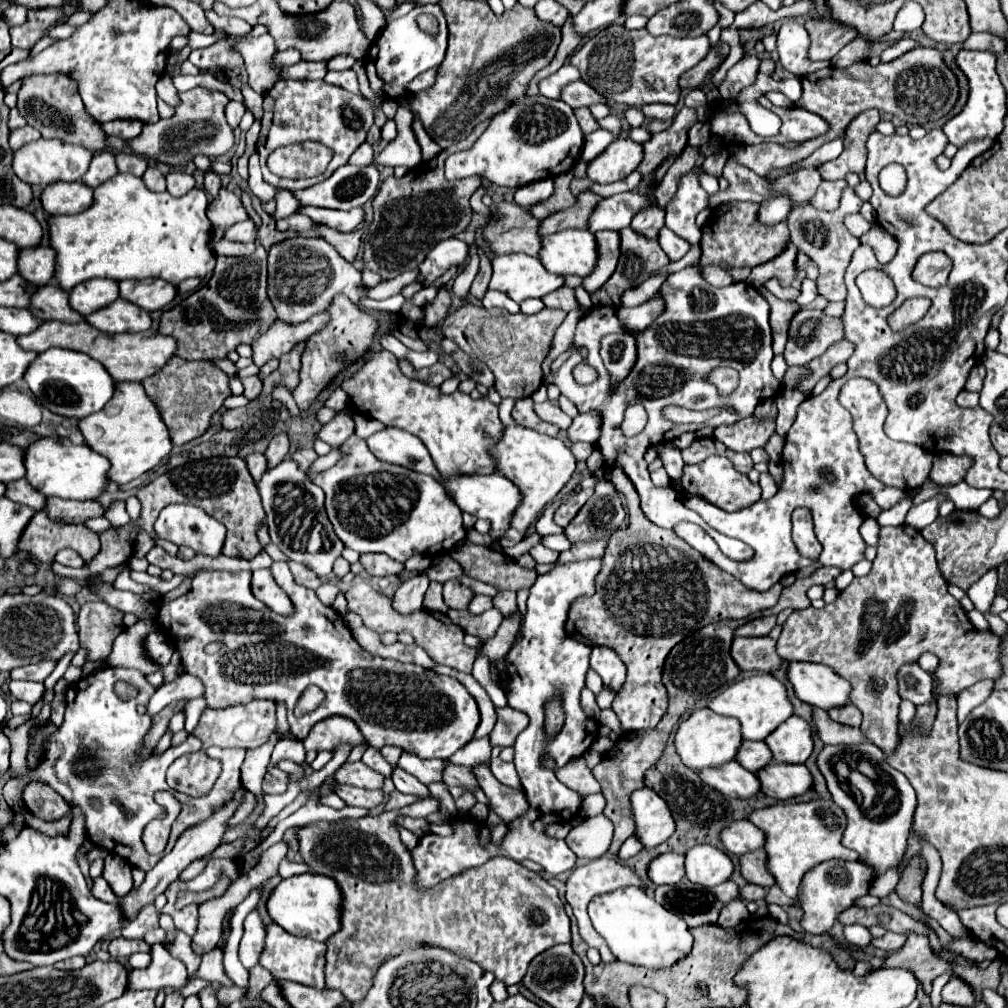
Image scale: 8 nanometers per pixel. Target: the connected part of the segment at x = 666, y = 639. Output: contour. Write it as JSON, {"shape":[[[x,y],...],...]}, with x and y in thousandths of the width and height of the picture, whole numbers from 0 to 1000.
{"shape":[[[607,464],[607,478],[621,494],[625,516],[621,524],[611,526],[601,544],[591,589],[573,595],[565,603],[562,629],[585,641],[603,641],[615,651],[621,661],[621,677],[609,692],[609,706],[621,726],[631,726],[649,722],[661,708],[661,683],[657,683],[655,667],[665,643],[688,629],[688,623],[694,625],[700,619],[720,613],[732,615],[766,603],[776,581],[768,579],[760,587],[736,583],[732,575],[726,575],[722,567],[714,565],[669,528],[647,520],[639,512],[635,492],[617,464]]]}

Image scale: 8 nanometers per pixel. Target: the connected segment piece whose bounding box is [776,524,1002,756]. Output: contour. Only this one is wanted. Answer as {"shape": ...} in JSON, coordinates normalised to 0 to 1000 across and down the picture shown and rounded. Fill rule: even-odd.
{"shape":[[[895,520],[895,522],[879,522],[879,524],[873,526],[871,550],[869,550],[869,554],[867,554],[867,558],[865,558],[865,565],[863,565],[859,571],[855,571],[855,573],[847,573],[845,579],[843,579],[839,585],[835,585],[825,599],[819,599],[819,601],[813,603],[813,605],[802,601],[802,603],[798,603],[798,605],[788,605],[788,607],[782,611],[782,615],[780,615],[778,621],[776,621],[776,629],[774,629],[774,633],[772,633],[770,647],[772,647],[772,651],[774,651],[776,655],[780,655],[780,657],[788,657],[788,655],[790,655],[790,657],[813,657],[813,659],[819,659],[819,661],[823,661],[827,667],[831,667],[835,673],[843,675],[843,679],[845,679],[843,696],[845,696],[847,700],[851,700],[853,706],[855,706],[855,710],[857,710],[855,724],[859,726],[859,730],[863,730],[863,736],[865,736],[865,738],[869,738],[871,742],[877,744],[879,750],[883,750],[883,748],[889,746],[889,742],[891,742],[891,738],[893,738],[893,728],[891,728],[891,698],[893,698],[895,692],[893,692],[893,688],[891,688],[891,675],[889,675],[891,665],[893,665],[897,659],[905,659],[907,655],[911,655],[913,649],[925,647],[925,649],[929,649],[929,651],[933,653],[933,661],[931,661],[931,665],[929,665],[929,673],[931,673],[931,685],[929,685],[929,687],[931,687],[931,690],[950,688],[950,687],[954,687],[956,683],[960,683],[960,681],[964,681],[964,679],[968,679],[968,677],[972,677],[972,675],[976,675],[976,673],[990,673],[990,671],[992,671],[994,661],[990,659],[990,639],[992,639],[992,633],[990,633],[988,629],[982,629],[982,627],[980,627],[980,629],[968,629],[968,625],[966,625],[964,617],[960,615],[958,607],[954,605],[952,597],[950,597],[946,591],[940,589],[940,579],[938,579],[938,575],[933,571],[933,565],[931,565],[931,560],[929,560],[929,548],[927,548],[925,540],[919,538],[911,526]]]}

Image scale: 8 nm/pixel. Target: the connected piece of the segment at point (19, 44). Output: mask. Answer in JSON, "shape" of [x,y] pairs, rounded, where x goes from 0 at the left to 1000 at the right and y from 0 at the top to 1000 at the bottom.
{"shape":[[[44,8],[44,10],[28,10],[28,20],[22,26],[10,28],[12,46],[22,50],[32,50],[34,44],[46,34],[50,26],[54,26],[63,16],[58,8]]]}

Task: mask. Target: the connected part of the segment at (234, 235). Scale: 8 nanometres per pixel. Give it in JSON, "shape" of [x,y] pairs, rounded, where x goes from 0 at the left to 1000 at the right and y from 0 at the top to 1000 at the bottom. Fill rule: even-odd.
{"shape":[[[250,218],[236,220],[236,222],[228,224],[228,226],[222,230],[222,236],[232,238],[232,240],[252,240],[252,238],[254,238],[254,224],[252,224]]]}

